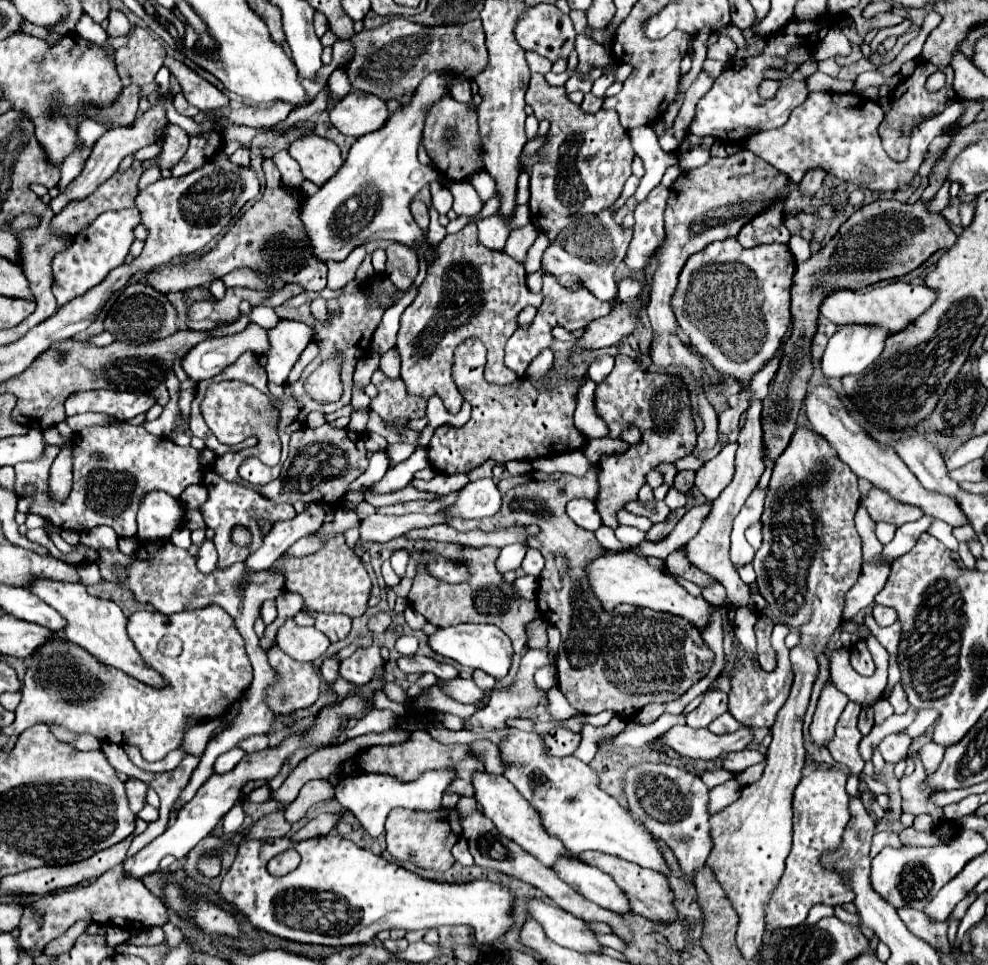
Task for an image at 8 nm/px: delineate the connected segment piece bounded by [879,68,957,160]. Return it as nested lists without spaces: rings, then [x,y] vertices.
[[[943,68],[943,72],[947,74],[947,86],[945,86],[945,90],[941,88],[939,92],[933,92],[933,94],[907,94],[907,88],[899,88],[899,90],[895,88],[891,92],[891,112],[883,118],[883,122],[879,126],[879,136],[883,140],[885,152],[893,160],[905,160],[909,156],[909,146],[905,144],[905,138],[901,138],[901,136],[905,136],[905,134],[901,134],[901,130],[909,130],[909,122],[937,116],[939,112],[943,112],[947,108],[949,102],[957,100],[957,94],[953,90],[953,70],[951,68]]]

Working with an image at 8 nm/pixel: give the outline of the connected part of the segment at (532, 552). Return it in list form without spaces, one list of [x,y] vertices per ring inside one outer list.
[[[527,548],[527,554],[523,558],[523,564],[521,564],[521,570],[529,576],[539,576],[541,570],[543,570],[543,556],[539,550],[535,548]]]

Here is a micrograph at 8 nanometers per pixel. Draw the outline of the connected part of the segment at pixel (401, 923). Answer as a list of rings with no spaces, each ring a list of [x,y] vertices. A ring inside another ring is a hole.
[[[333,834],[301,842],[293,842],[289,836],[275,840],[243,838],[219,892],[249,916],[255,928],[285,940],[325,946],[369,944],[381,930],[427,930],[441,924],[469,924],[475,928],[479,944],[487,944],[509,930],[513,898],[505,886],[487,880],[461,886],[425,880]],[[289,848],[301,854],[301,864],[287,876],[271,876],[267,862]]]

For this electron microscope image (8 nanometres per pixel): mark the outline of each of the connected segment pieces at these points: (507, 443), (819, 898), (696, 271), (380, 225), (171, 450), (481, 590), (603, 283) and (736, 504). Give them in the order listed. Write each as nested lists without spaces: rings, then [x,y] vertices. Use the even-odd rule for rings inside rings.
[[[465,340],[455,350],[453,380],[463,398],[473,406],[471,420],[461,426],[439,426],[427,446],[429,462],[435,470],[445,474],[469,472],[485,460],[505,464],[509,460],[535,460],[541,456],[555,456],[567,450],[577,450],[585,444],[585,436],[573,424],[575,392],[579,382],[563,382],[551,392],[537,390],[529,380],[517,378],[515,384],[493,386],[483,378],[485,346],[479,340]]]
[[[813,770],[801,778],[795,788],[793,798],[793,848],[787,856],[785,872],[771,896],[771,902],[765,908],[767,914],[767,932],[775,928],[791,928],[801,924],[807,918],[807,912],[813,904],[837,906],[853,900],[853,892],[839,880],[835,872],[825,872],[819,866],[819,854],[827,848],[837,848],[841,834],[849,822],[847,792],[845,792],[845,774],[841,770]]]
[[[737,238],[715,242],[689,256],[679,274],[671,308],[681,330],[689,336],[689,348],[701,354],[721,376],[735,378],[747,392],[751,376],[775,356],[787,332],[789,290],[795,260],[785,244],[743,248]],[[733,322],[733,326],[727,326]]]
[[[443,70],[427,74],[411,100],[407,104],[401,104],[401,108],[387,118],[387,124],[383,124],[379,132],[357,138],[339,172],[329,178],[317,190],[317,194],[305,200],[301,208],[301,220],[319,260],[341,262],[355,246],[375,238],[387,238],[407,244],[415,252],[423,250],[427,260],[431,258],[431,246],[427,246],[427,238],[415,224],[409,212],[409,204],[423,186],[439,180],[439,174],[435,170],[419,164],[417,148],[421,144],[427,112],[433,104],[449,94],[453,78],[453,74],[447,74]],[[351,196],[359,196],[363,202],[363,206],[359,206],[355,212],[349,212],[345,206]]]
[[[113,420],[111,424],[89,426],[89,428],[83,428],[81,432],[75,434],[75,442],[73,442],[73,476],[75,476],[73,478],[73,490],[63,504],[57,504],[57,502],[51,502],[47,496],[49,468],[51,468],[51,462],[57,456],[57,452],[59,452],[57,446],[49,446],[45,450],[45,458],[41,458],[41,462],[17,464],[15,474],[17,474],[17,492],[21,492],[23,482],[33,482],[37,488],[31,512],[51,518],[51,522],[61,530],[83,532],[83,530],[91,530],[95,526],[105,524],[105,526],[111,526],[117,532],[117,536],[135,536],[137,534],[135,516],[137,516],[139,504],[141,504],[141,498],[145,494],[149,494],[153,490],[165,490],[167,494],[179,498],[181,492],[185,490],[185,486],[199,484],[203,480],[201,464],[199,464],[199,450],[195,450],[193,446],[177,446],[171,440],[153,436],[143,426],[131,426],[127,422]]]
[[[469,548],[465,550],[463,562],[471,570],[469,582],[463,584],[447,584],[437,578],[431,578],[421,566],[417,568],[417,578],[409,592],[409,604],[413,610],[423,614],[427,622],[447,628],[457,626],[461,622],[481,622],[481,624],[495,624],[499,626],[513,642],[513,650],[519,654],[525,646],[525,628],[531,620],[539,618],[539,608],[535,600],[515,598],[515,590],[511,584],[505,582],[503,574],[495,570],[495,560],[499,556],[499,548]]]
[[[603,210],[599,214],[583,216],[575,224],[567,226],[553,244],[545,250],[541,260],[541,269],[526,275],[526,284],[533,293],[539,293],[541,276],[548,272],[553,276],[573,274],[579,276],[583,286],[591,290],[599,300],[615,302],[617,300],[617,282],[613,280],[613,272],[619,264],[619,258],[625,258],[627,246],[631,242],[633,230],[623,230],[615,220],[611,210]]]
[[[751,396],[751,404],[745,412],[745,424],[739,430],[739,450],[737,450],[737,458],[735,458],[735,476],[733,480],[727,484],[727,488],[719,494],[719,498],[713,500],[711,512],[705,518],[701,530],[697,532],[695,538],[691,538],[685,548],[687,548],[687,556],[691,560],[691,564],[695,564],[699,570],[703,570],[705,574],[711,574],[715,580],[719,580],[725,590],[727,590],[727,598],[735,604],[735,606],[747,606],[749,602],[749,586],[739,578],[737,568],[733,566],[733,562],[729,560],[729,534],[731,534],[731,524],[733,518],[739,514],[741,506],[745,504],[745,500],[749,498],[749,494],[753,492],[753,488],[757,486],[765,464],[763,464],[763,444],[761,444],[761,402],[755,400],[755,396]]]

